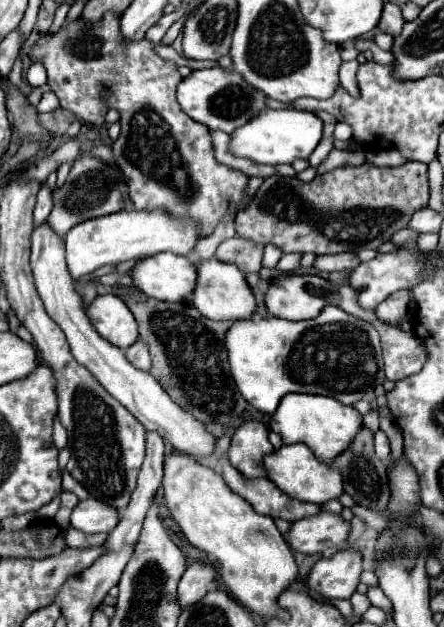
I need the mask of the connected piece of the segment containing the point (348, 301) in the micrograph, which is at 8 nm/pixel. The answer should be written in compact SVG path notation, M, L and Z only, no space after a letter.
M339 285L339 287L337 287L337 293L339 293L339 303L337 303L337 305L339 305L345 313L351 313L353 317L359 317L359 319L363 319L363 321L375 321L375 319L377 319L373 313L363 311L363 309L355 303L355 293L351 291L349 285Z

